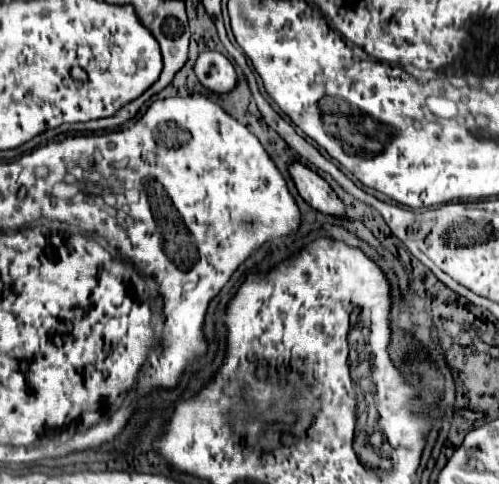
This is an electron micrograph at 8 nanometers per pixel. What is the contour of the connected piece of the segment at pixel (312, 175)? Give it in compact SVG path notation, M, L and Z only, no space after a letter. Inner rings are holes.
M300 162L288 164L288 174L294 180L298 194L316 210L324 214L334 214L334 216L344 216L344 204L338 200L338 196L332 192L332 188L326 184L324 178L320 178L314 170L308 166L302 166Z

